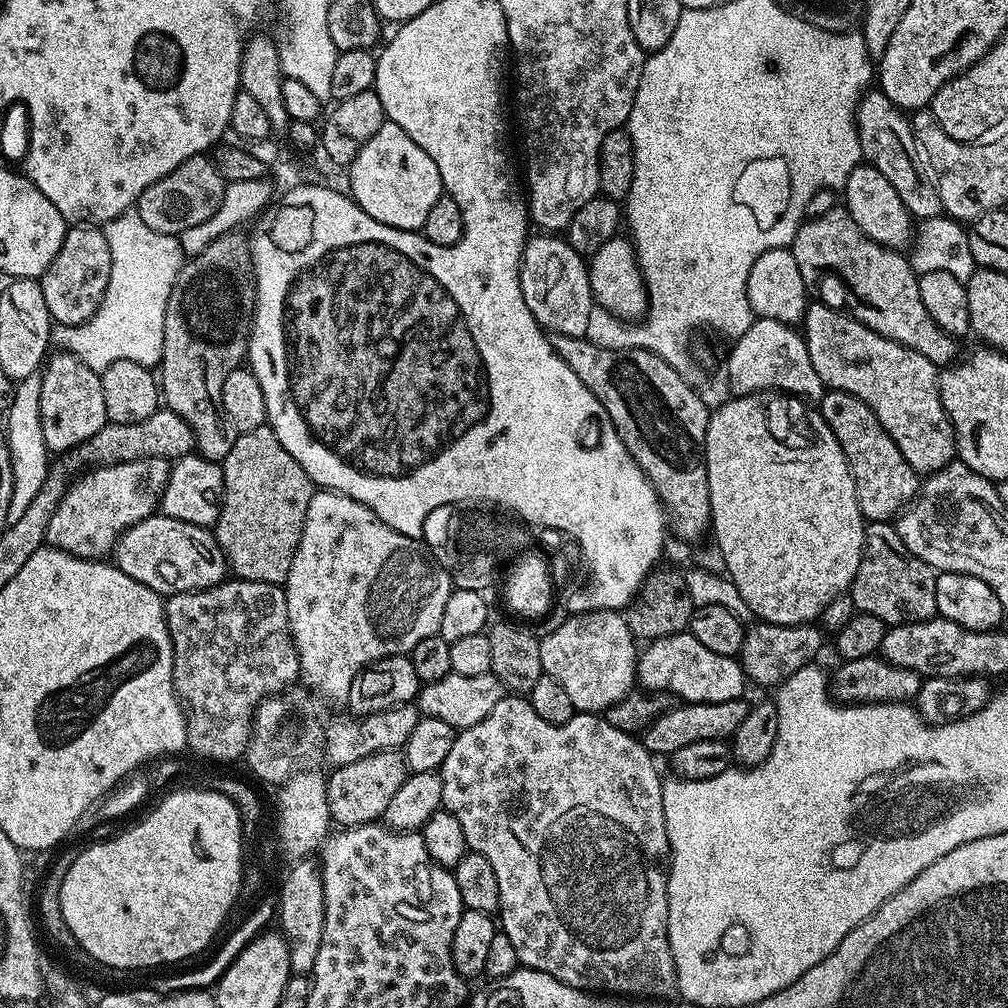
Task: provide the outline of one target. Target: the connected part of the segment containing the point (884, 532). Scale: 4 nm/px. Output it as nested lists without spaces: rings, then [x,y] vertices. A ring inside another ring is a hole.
[[[872,522],[864,530],[864,549],[852,580],[850,595],[857,613],[870,614],[886,626],[917,624],[937,615],[937,575],[935,568],[906,550],[902,538],[891,523]]]

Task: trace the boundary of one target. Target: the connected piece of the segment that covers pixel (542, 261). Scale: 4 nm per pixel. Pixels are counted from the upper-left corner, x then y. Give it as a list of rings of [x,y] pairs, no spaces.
[[[556,234],[529,235],[528,243],[524,245],[524,253],[520,259],[520,289],[522,298],[526,298],[526,306],[530,306],[530,314],[534,314],[541,328],[552,334],[588,336],[590,310],[594,306],[592,287],[588,277],[588,264],[585,257],[570,247],[567,239]]]

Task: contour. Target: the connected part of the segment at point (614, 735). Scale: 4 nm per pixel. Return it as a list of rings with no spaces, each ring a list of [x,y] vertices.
[[[505,694],[498,702],[498,706],[494,706],[494,710],[490,710],[490,714],[486,714],[486,718],[482,718],[482,722],[477,722],[475,726],[457,731],[454,746],[450,750],[450,754],[446,754],[446,762],[442,762],[442,766],[438,770],[442,778],[442,808],[443,811],[454,814],[454,818],[458,818],[458,822],[462,825],[462,834],[466,834],[469,849],[482,854],[486,858],[486,862],[490,862],[490,867],[494,869],[494,874],[498,877],[498,898],[500,899],[498,928],[499,931],[506,934],[506,938],[510,938],[510,942],[514,945],[514,954],[518,954],[523,967],[542,970],[562,982],[566,982],[566,986],[574,986],[580,988],[583,992],[593,994],[615,994],[620,998],[657,998],[656,996],[668,996],[671,992],[675,993],[677,991],[676,958],[668,945],[668,874],[666,861],[669,859],[670,849],[668,835],[666,834],[666,814],[662,810],[664,780],[662,775],[660,776],[659,770],[656,769],[655,762],[657,763],[653,753],[649,752],[633,733],[623,732],[614,726],[610,726],[610,722],[606,722],[603,715],[577,714],[570,718],[570,722],[565,724],[551,724],[542,718],[538,718],[538,714],[534,714],[532,703],[520,694]]]

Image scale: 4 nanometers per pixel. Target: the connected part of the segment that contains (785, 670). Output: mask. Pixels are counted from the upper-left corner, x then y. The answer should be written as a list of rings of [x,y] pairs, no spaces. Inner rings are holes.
[[[756,622],[744,633],[739,661],[744,667],[745,677],[756,684],[779,686],[790,674],[802,670],[802,666],[813,663],[824,648],[825,633],[815,623],[765,624]]]

